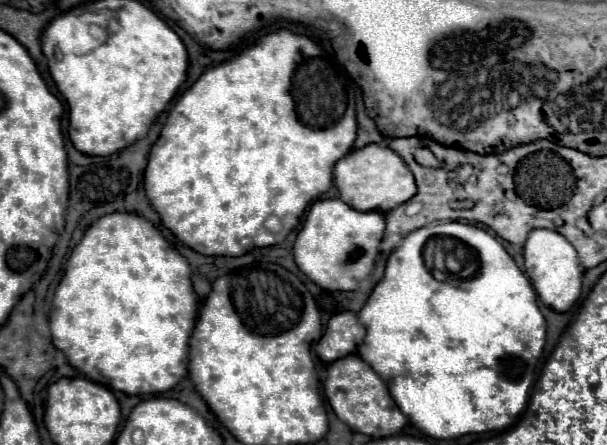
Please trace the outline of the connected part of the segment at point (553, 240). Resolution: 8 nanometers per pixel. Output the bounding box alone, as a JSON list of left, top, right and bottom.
[524,228,584,312]

